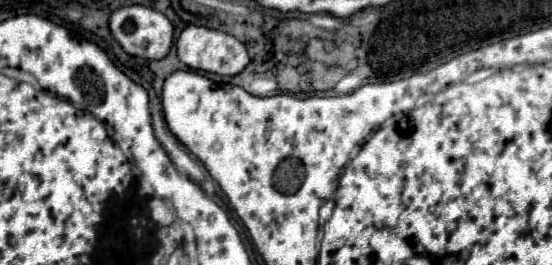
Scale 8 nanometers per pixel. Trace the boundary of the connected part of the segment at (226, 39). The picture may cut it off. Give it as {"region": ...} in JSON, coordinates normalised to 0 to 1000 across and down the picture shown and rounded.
{"region":[[[342,94],[339,109],[332,109],[332,125],[321,155],[321,215],[324,230],[332,230],[346,260],[393,275],[393,283],[429,283],[451,238],[451,208],[447,208],[444,170],[433,162],[426,140],[404,117],[357,102],[357,94]]]}

